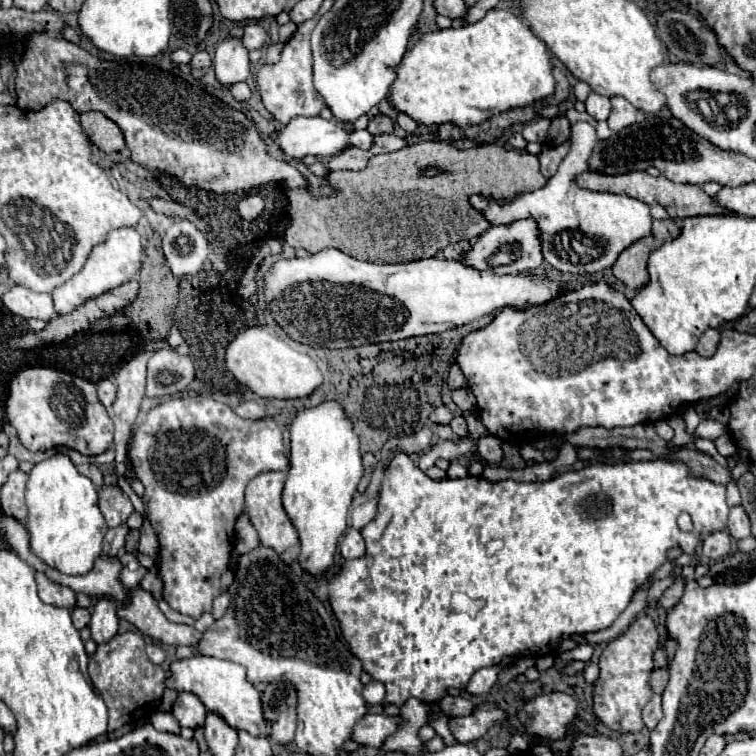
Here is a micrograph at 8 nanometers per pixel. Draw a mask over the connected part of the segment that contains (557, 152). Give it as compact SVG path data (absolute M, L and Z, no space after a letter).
M569 141L561 143L561 145L557 145L557 147L549 147L549 145L545 145L545 149L537 155L537 157L539 157L539 163L541 163L541 173L543 173L545 179L549 179L551 175L555 175L557 167L559 167L561 159L567 155L569 147L571 147Z

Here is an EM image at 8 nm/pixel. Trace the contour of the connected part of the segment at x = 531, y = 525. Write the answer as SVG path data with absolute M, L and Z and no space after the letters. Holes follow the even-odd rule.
M397 453L383 475L381 485L381 499L379 499L379 515L361 529L361 535L367 543L367 553L359 559L347 561L339 575L329 579L329 603L333 607L333 613L339 621L341 633L347 639L351 653L357 655L363 661L363 671L367 671L375 681L381 681L387 689L385 703L383 705L403 705L409 697L417 697L425 703L435 703L441 699L447 691L447 687L465 687L471 679L471 675L477 669L499 665L505 655L519 657L519 655L551 655L559 649L561 637L569 635L583 635L593 633L611 627L611 623L625 611L629 605L633 593L637 587L655 573L665 563L665 553L669 547L679 545L687 549L687 553L693 553L695 547L701 543L703 535L709 535L717 529L725 529L727 525L727 513L729 507L725 503L725 485L717 485L707 479L689 477L689 467L681 461L631 461L621 465L607 465L597 463L591 467L585 467L581 471L567 471L561 473L545 483L519 483L519 481L487 481L483 477L463 477L463 479L441 479L433 481L429 479L405 453ZM681 513L689 513L693 519L691 531L681 531L677 527L677 517ZM453 593L467 593L473 601L479 601L479 609L475 615L469 613L455 613L451 609L451 595Z

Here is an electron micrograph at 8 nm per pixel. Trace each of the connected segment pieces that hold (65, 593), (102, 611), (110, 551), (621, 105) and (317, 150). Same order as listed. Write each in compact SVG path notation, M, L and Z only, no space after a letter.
M37 573L35 577L37 577L39 597L41 597L41 601L45 601L45 603L49 603L49 605L63 607L63 609L71 609L71 611L75 609L75 601L77 601L75 591L71 591L69 587L51 583L43 573Z
M101 597L95 603L89 629L91 629L91 637L97 645L115 637L115 633L119 629L119 619L117 619L115 611L117 611L117 603L111 599Z
M121 525L121 527L117 527L117 529L115 529L115 537L107 543L107 549L105 549L105 553L107 553L107 555L117 555L117 553L121 553L121 551L123 551L127 531L129 531L129 529L127 529L125 525Z
M611 97L611 115L607 119L607 125L613 133L619 133L621 129L633 125L637 121L637 109L623 97Z
M297 117L289 125L283 127L283 131L275 133L275 143L277 147L291 157L305 157L305 155L315 155L315 157L333 157L343 153L349 147L359 147L359 149L369 149L373 145L371 133L353 129L351 125L339 123L339 121L327 121L323 117Z

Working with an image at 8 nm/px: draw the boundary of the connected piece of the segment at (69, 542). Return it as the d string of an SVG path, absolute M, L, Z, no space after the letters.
M55 453L33 465L25 497L29 507L27 531L31 553L65 575L89 573L101 555L101 543L109 529L97 507L97 489L91 479L77 471L69 455Z

